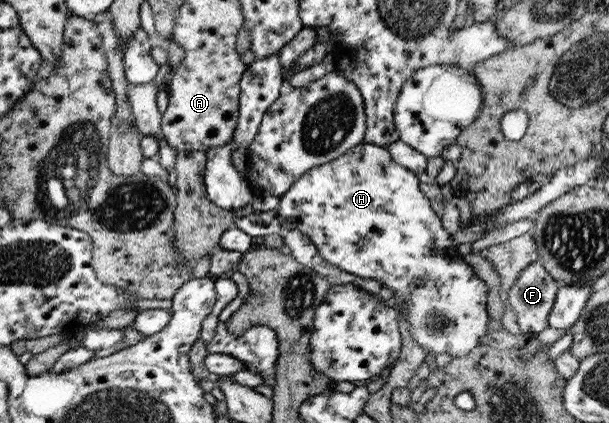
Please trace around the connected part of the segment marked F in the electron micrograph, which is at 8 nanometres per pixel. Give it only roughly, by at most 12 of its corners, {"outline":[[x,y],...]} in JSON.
{"outline":[[537,260],[507,291],[523,333],[548,326],[559,284]]}

